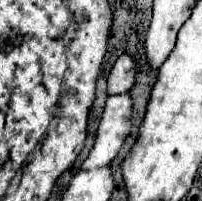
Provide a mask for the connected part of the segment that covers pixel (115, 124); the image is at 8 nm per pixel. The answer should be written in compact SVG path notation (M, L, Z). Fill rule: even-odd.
M128 94L110 96L106 100L100 126L94 138L94 146L84 164L80 166L80 170L92 170L110 164L110 160L118 154L120 146L124 144L124 138L130 132L130 112L132 102Z

